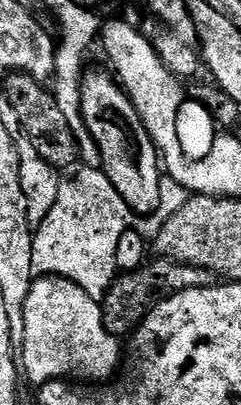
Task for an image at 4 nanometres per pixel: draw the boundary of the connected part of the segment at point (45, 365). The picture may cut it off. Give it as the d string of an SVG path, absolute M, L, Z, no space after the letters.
M40 277L24 294L20 323L24 326L24 340L20 343L20 355L24 358L22 371L28 374L33 385L53 381L108 381L122 363L122 343L104 327L101 304L92 299L75 284L59 278Z

